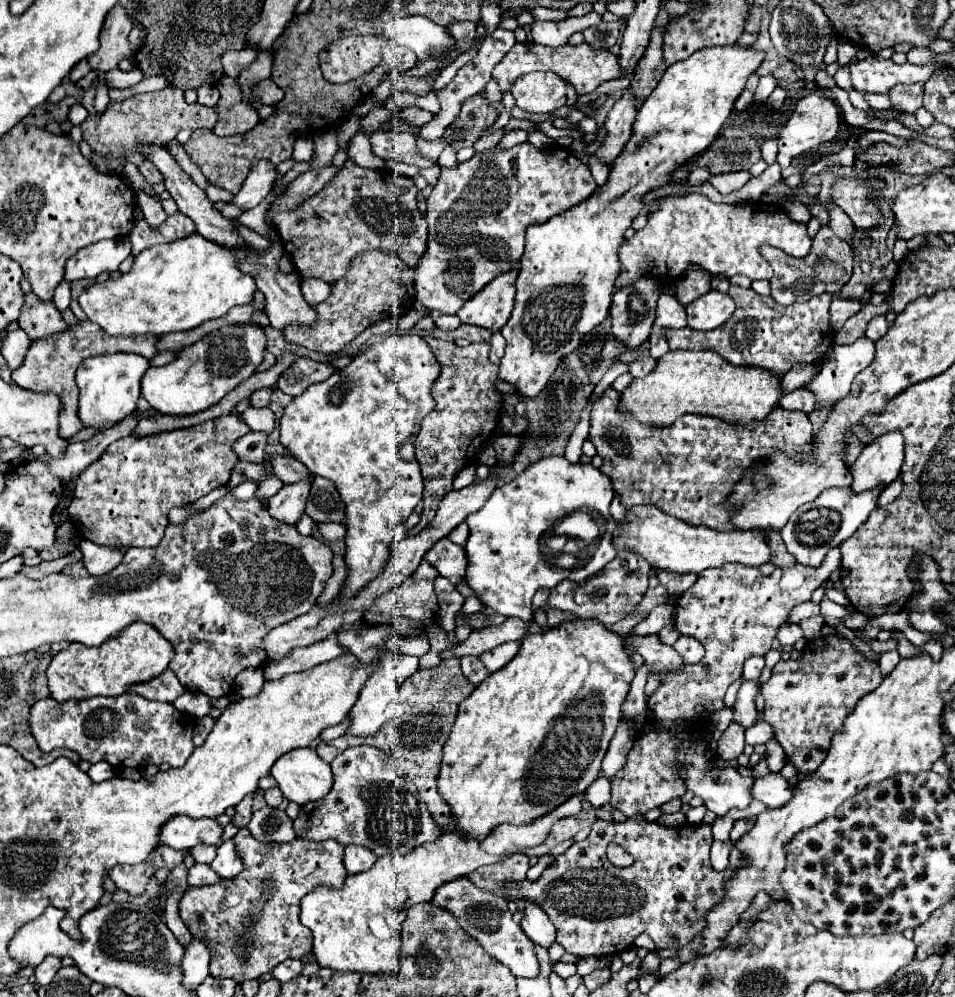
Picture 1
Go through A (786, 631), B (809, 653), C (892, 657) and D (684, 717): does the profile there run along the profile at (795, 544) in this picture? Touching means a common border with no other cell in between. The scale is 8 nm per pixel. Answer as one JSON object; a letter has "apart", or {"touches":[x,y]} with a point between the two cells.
{"A":"apart","B":"apart","C":"apart","D":{"touches":[811,565]}}

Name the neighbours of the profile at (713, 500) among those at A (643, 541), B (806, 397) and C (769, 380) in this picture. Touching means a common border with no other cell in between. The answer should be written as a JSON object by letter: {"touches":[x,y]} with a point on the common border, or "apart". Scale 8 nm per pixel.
{"A":{"touches":[680,518]},"B":{"touches":[793,410]},"C":{"touches":[719,417]}}

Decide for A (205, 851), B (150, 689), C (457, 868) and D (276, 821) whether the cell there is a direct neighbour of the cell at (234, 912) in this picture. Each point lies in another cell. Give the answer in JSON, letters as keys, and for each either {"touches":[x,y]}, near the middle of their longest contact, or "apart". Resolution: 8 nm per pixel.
{"A":"apart","B":"apart","C":{"touches":[300,908]},"D":{"touches":[267,842]}}

